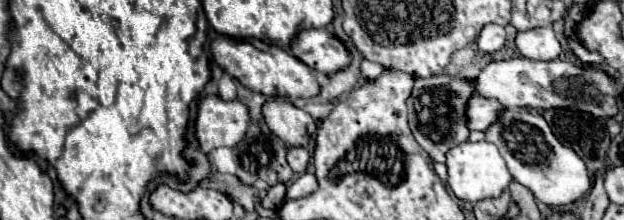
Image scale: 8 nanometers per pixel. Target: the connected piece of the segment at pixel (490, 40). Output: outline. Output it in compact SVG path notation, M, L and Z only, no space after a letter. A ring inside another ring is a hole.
M486 25L480 35L478 35L478 47L486 53L494 53L498 49L504 47L504 39L506 39L506 33L504 33L504 27L500 25Z

